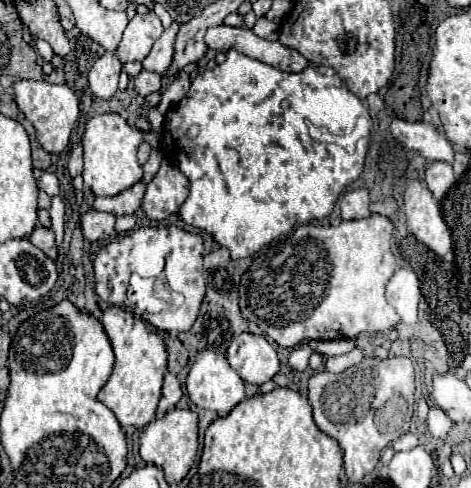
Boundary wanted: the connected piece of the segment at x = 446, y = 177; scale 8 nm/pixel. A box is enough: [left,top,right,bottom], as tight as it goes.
[425,161,455,199]

